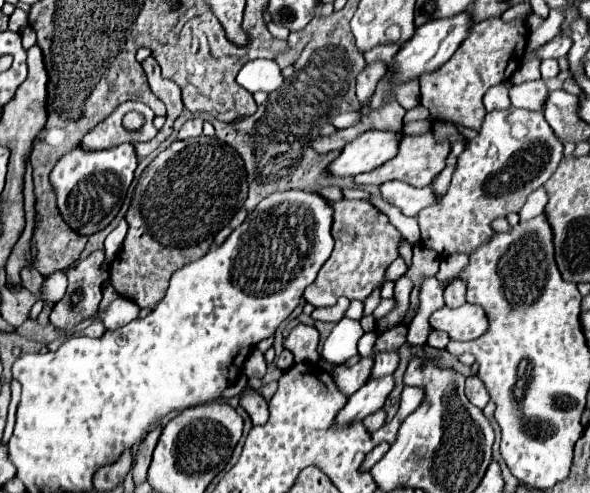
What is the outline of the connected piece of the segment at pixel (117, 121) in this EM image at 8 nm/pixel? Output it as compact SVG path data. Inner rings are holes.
M139 101L121 103L115 109L115 113L111 113L111 117L101 121L93 131L89 131L83 137L81 147L85 151L103 151L103 149L113 149L113 147L117 147L125 141L127 143L149 141L157 133L157 129L153 127L153 117L155 117L155 113L145 103L139 103ZM133 109L145 117L143 127L137 129L137 131L129 131L129 129L123 127L123 117Z

